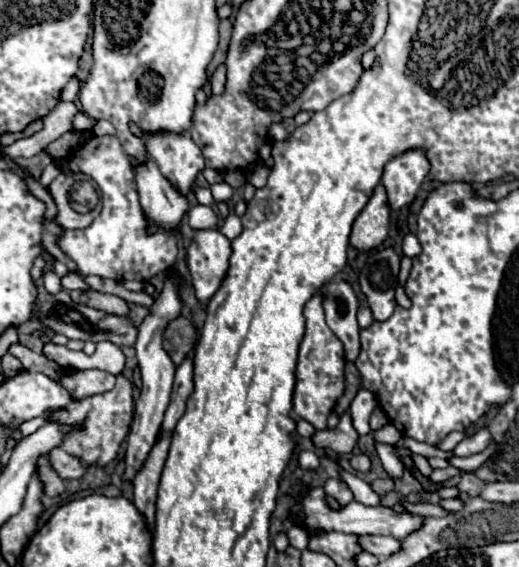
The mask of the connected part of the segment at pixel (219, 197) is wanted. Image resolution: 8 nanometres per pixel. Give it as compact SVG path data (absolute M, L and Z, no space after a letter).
M215 183L215 185L211 185L211 191L213 191L215 201L227 201L233 195L233 189L227 183Z

